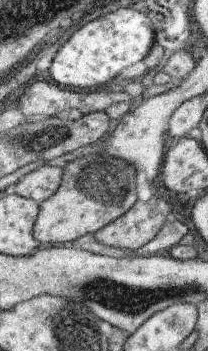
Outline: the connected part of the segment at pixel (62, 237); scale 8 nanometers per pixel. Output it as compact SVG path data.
M90 153L65 163L61 169L62 179L58 189L41 201L32 226L32 237L40 243L70 243L86 233L94 233L107 223L122 215L136 200L136 183L139 180L132 164L100 153Z

